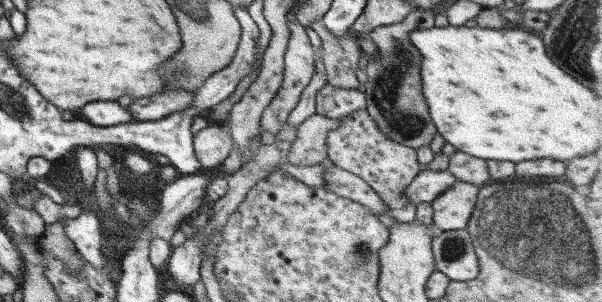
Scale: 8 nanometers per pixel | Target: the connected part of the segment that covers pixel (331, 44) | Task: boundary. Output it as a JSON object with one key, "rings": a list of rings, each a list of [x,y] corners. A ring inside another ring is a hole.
{"rings":[[[322,18],[313,20],[310,23],[320,38],[322,47],[319,54],[324,62],[324,69],[327,74],[327,83],[340,88],[357,88],[359,59],[362,56],[362,49],[358,44],[355,34],[339,37],[330,32]]]}

